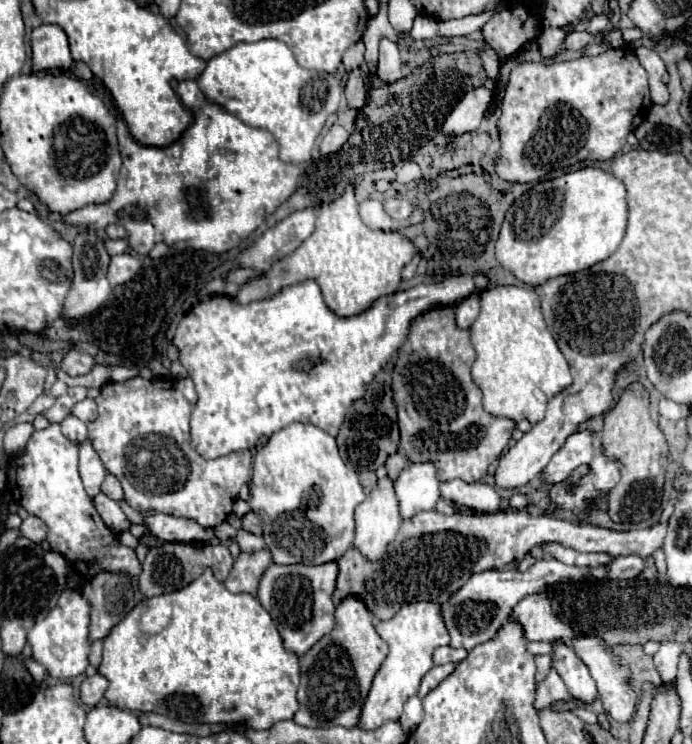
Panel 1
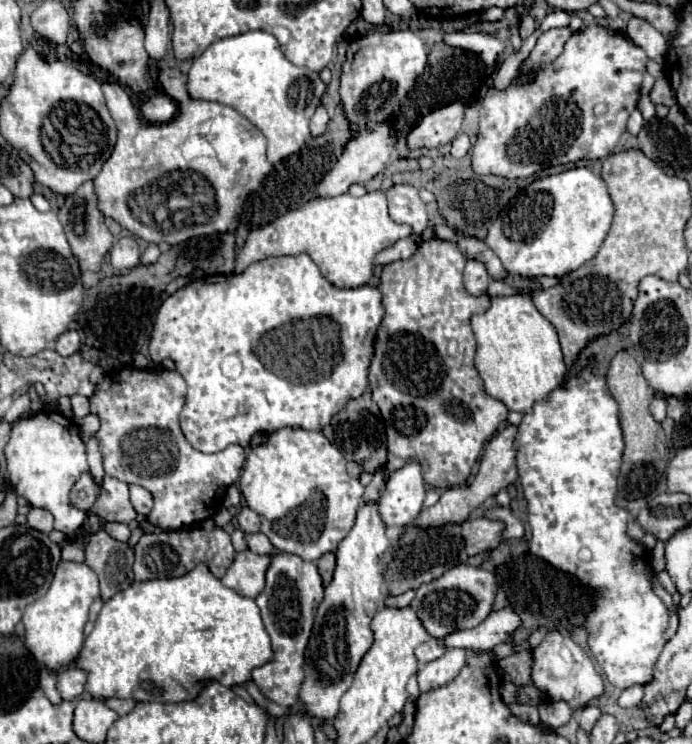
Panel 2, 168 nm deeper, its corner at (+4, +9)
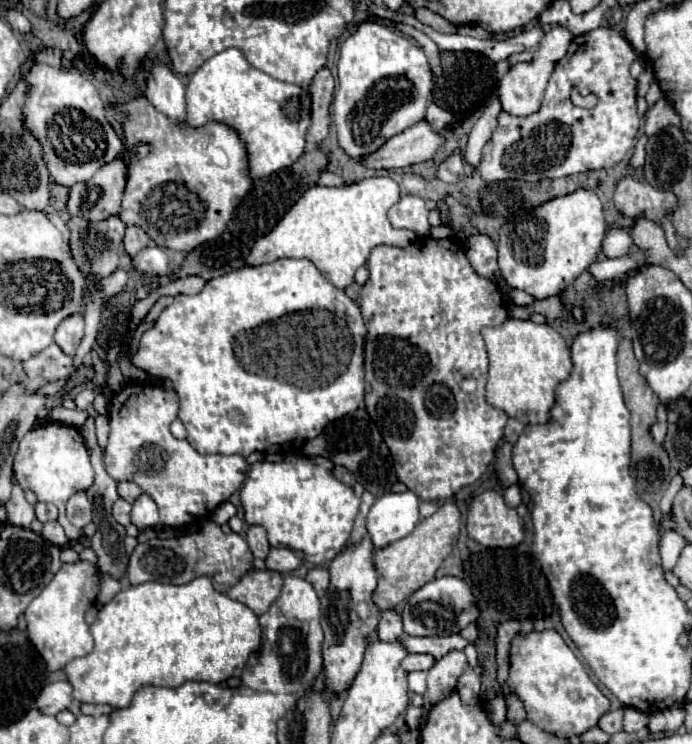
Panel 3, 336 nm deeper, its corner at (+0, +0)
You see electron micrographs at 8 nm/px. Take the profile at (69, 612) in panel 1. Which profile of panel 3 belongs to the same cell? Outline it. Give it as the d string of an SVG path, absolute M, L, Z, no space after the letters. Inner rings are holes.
M79 560L73 564L63 564L53 580L41 590L37 598L27 606L27 632L29 640L35 644L49 670L61 670L73 658L89 654L93 650L93 638L85 622L87 608L95 602L99 592L99 572L93 564Z

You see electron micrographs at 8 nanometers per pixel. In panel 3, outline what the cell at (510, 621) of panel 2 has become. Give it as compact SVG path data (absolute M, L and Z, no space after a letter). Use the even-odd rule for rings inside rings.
M401 634L399 642L405 646L405 650L409 650L409 654L431 654L435 660L443 658L449 650L457 648L457 650L463 650L469 640L457 636L457 634L451 634L451 636L433 636L433 638L415 638L415 636L409 636L409 634Z

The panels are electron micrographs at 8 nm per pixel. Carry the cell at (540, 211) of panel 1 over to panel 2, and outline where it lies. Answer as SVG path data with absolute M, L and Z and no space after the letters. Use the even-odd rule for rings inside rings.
M575 167L557 175L535 179L521 189L489 227L485 243L509 273L521 277L563 277L593 259L609 235L615 205L601 175Z

